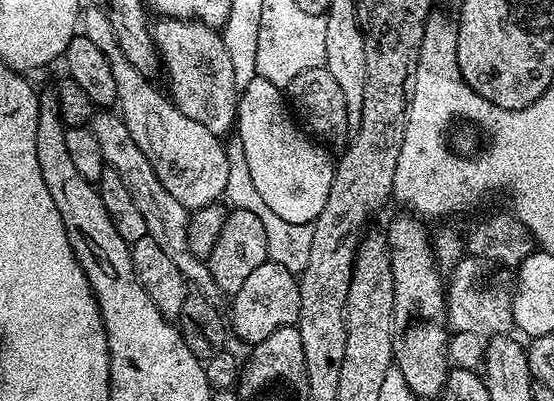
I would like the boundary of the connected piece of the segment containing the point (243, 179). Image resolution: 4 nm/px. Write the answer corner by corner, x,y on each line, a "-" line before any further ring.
236,135
230,136
225,142
225,152
227,153
227,189
224,198
232,208
246,209
252,213
263,224
263,229
267,233
268,260
275,264
282,265
289,272
299,275
307,267
307,260
311,253
314,227
312,223
297,222
291,223
283,221
277,217
271,209
264,204
263,197
259,194
259,189
255,187
252,180
251,169
248,168
246,153
243,148
243,141

